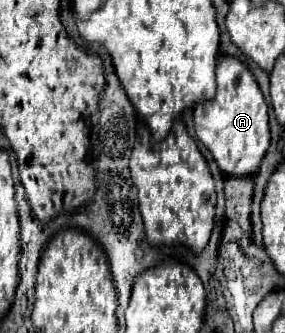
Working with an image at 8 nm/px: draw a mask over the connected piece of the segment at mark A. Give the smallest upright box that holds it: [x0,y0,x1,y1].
[193,55,269,177]

